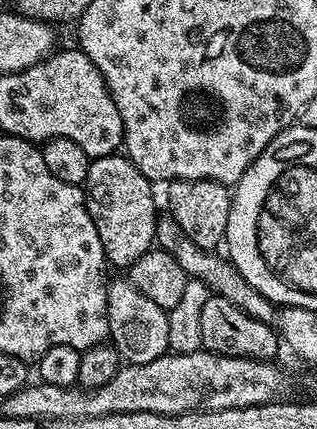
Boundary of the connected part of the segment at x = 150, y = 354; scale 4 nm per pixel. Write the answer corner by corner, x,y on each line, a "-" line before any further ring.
128,279
110,280
107,291
107,319
109,320
109,341
117,348
122,362
138,365
151,363
151,359
159,359
170,352
168,327
169,314
159,303
147,299
139,287
135,287

